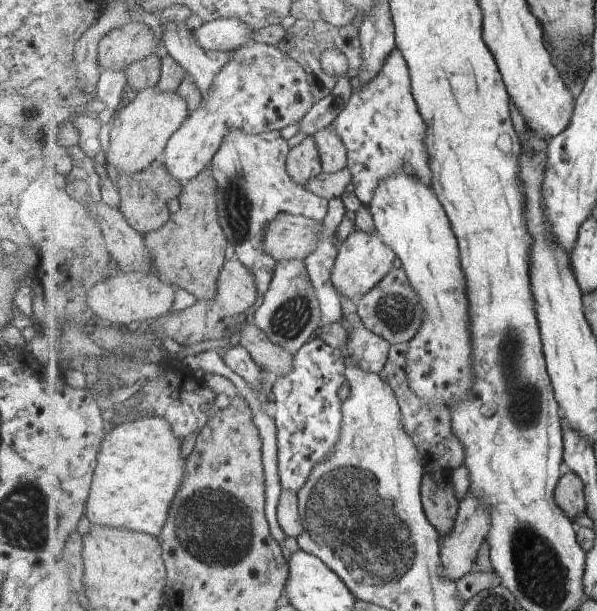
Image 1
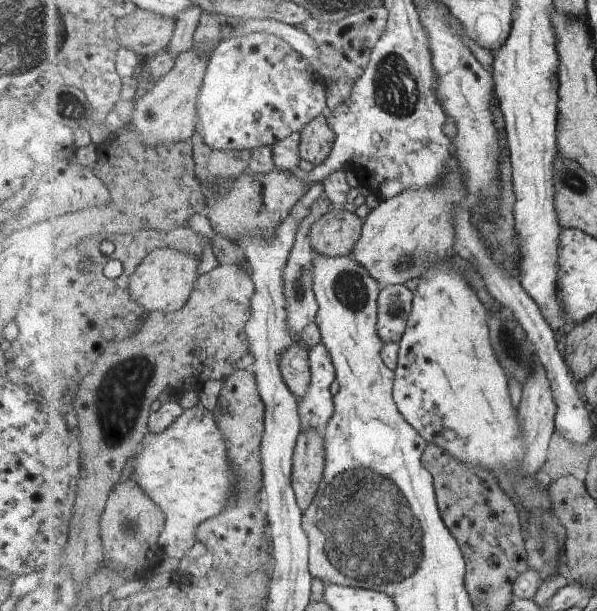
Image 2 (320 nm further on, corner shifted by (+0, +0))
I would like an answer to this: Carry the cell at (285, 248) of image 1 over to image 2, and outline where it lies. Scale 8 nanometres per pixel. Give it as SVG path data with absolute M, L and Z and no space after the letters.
M333 207L313 226L311 237L316 254L352 256L363 225L364 220L356 212Z

